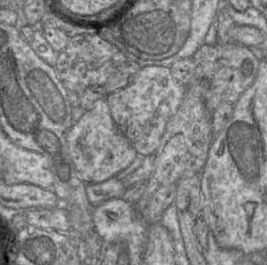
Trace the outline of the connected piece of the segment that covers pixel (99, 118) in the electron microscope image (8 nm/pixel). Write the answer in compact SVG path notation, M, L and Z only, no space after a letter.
M106 99L97 100L66 135L69 156L79 178L85 184L96 184L115 177L126 169L138 153L115 124Z

